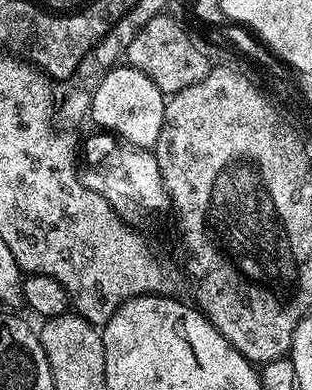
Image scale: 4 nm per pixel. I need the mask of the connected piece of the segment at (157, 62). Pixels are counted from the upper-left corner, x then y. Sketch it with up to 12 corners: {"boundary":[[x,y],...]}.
{"boundary":[[169,17],[149,18],[126,63],[165,94],[213,67]]}

